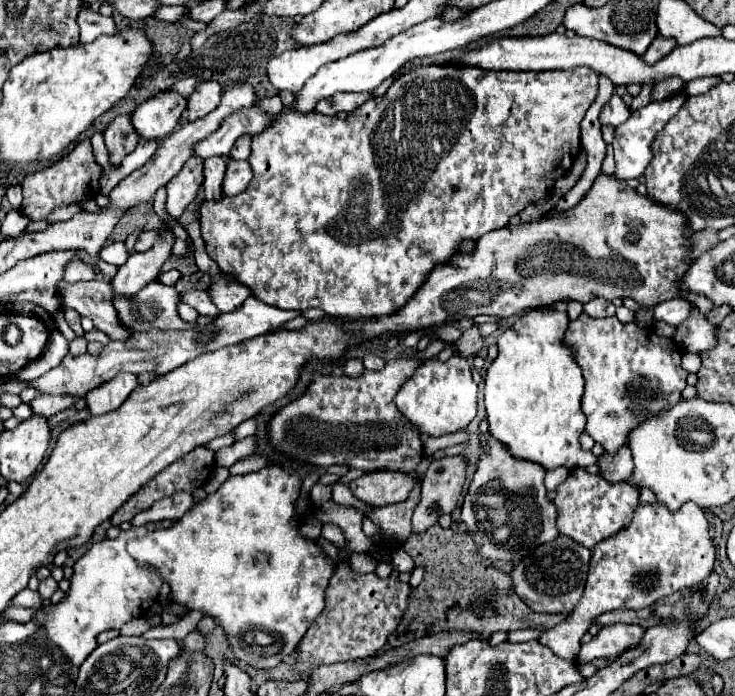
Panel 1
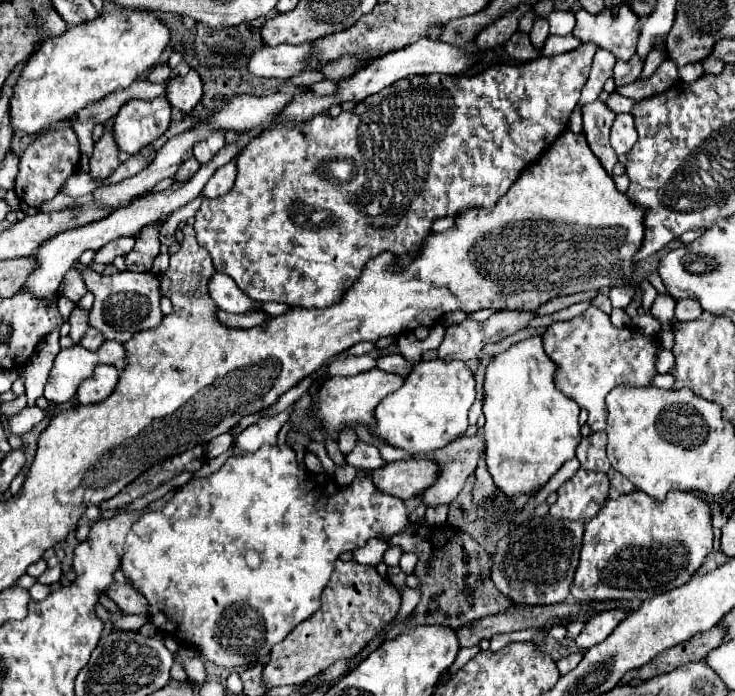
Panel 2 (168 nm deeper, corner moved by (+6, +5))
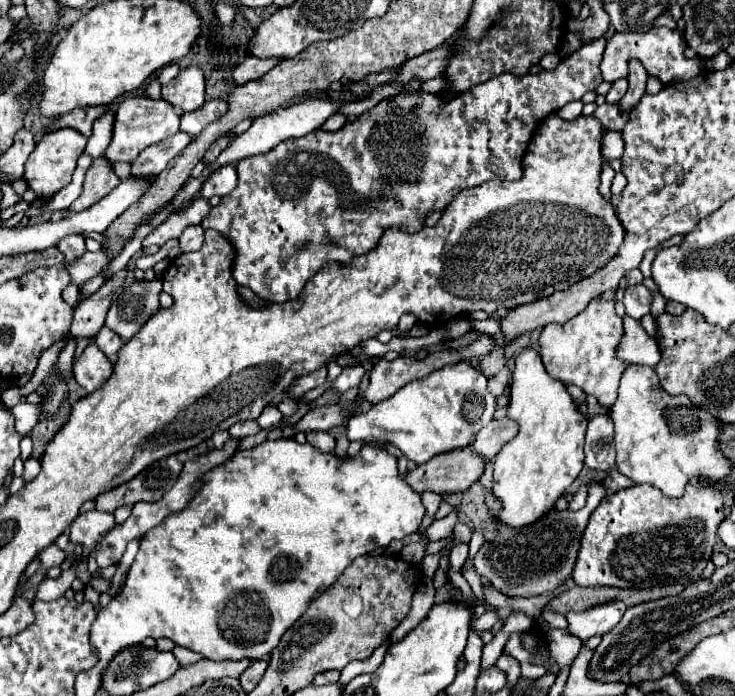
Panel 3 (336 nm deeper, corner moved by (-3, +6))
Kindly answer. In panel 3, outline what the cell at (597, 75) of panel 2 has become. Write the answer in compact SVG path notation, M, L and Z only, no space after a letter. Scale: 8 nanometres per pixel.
M656 27L650 29L648 33L614 33L612 37L606 39L606 51L604 51L604 59L600 63L600 71L604 81L614 83L622 77L628 77L628 63L632 59L638 59L644 69L648 71L648 75L658 77L662 85L674 85L680 81L688 81L692 77L696 77L702 69L702 61L700 59L686 59L684 57L684 39L680 31L670 31L666 27Z

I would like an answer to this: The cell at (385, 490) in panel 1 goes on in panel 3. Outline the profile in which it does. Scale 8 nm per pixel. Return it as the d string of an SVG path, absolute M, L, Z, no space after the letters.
M464 447L432 457L432 461L418 465L404 479L418 493L462 493L482 477L484 469L486 461L474 449Z

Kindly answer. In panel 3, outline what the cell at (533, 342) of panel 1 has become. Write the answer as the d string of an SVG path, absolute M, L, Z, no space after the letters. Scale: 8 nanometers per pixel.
M526 349L522 355L516 357L514 373L512 373L512 387L510 387L510 405L508 417L520 425L518 435L502 447L494 461L494 487L492 495L500 501L502 509L496 515L496 521L508 527L524 527L538 521L544 513L550 513L560 495L576 481L584 467L584 433L586 433L586 417L578 411L572 397L568 395L562 381L550 377L542 365L540 353L534 349Z

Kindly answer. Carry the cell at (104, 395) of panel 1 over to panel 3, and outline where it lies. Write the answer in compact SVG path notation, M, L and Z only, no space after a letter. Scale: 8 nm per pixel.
M92 341L82 351L82 355L78 359L74 359L72 373L74 373L74 379L78 381L78 385L82 385L88 393L92 393L112 375L112 363Z

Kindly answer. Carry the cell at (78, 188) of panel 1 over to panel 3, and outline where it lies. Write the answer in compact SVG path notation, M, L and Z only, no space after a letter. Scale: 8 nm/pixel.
M58 129L58 131L46 133L38 141L38 147L34 147L34 151L30 153L30 157L26 161L24 179L26 179L28 187L38 197L52 197L56 191L60 191L62 187L66 187L72 181L72 173L76 169L76 161L84 153L84 147L86 147L84 135L80 135L74 129Z

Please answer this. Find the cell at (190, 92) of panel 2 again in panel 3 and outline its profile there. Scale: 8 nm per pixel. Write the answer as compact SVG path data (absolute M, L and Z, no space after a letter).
M188 67L174 81L162 87L162 99L180 113L196 111L204 105L204 73L198 67Z

